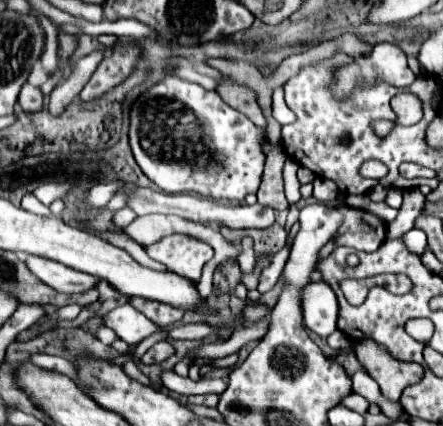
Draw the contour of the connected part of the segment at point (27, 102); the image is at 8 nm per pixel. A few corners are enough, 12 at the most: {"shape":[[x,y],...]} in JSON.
{"shape":[[25,82],[19,92],[19,106],[25,112],[39,112],[43,92]]}

